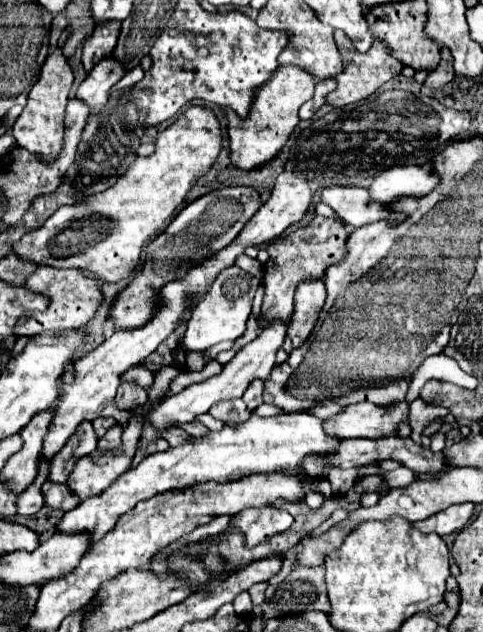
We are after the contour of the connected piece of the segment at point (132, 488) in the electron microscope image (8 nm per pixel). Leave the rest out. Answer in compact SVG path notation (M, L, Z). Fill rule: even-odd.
M296 413L280 417L258 417L250 415L246 423L224 425L220 431L208 431L204 437L192 437L188 443L170 447L162 453L152 453L144 457L136 467L118 477L102 495L88 497L78 503L72 511L64 513L58 523L60 533L82 533L88 531L94 537L104 537L118 521L120 515L134 509L136 503L152 499L158 493L172 489L186 489L194 483L206 481L236 481L254 473L282 471L286 467L296 467L302 457L310 453L330 453L338 447L338 439L330 437L322 429L322 419Z

